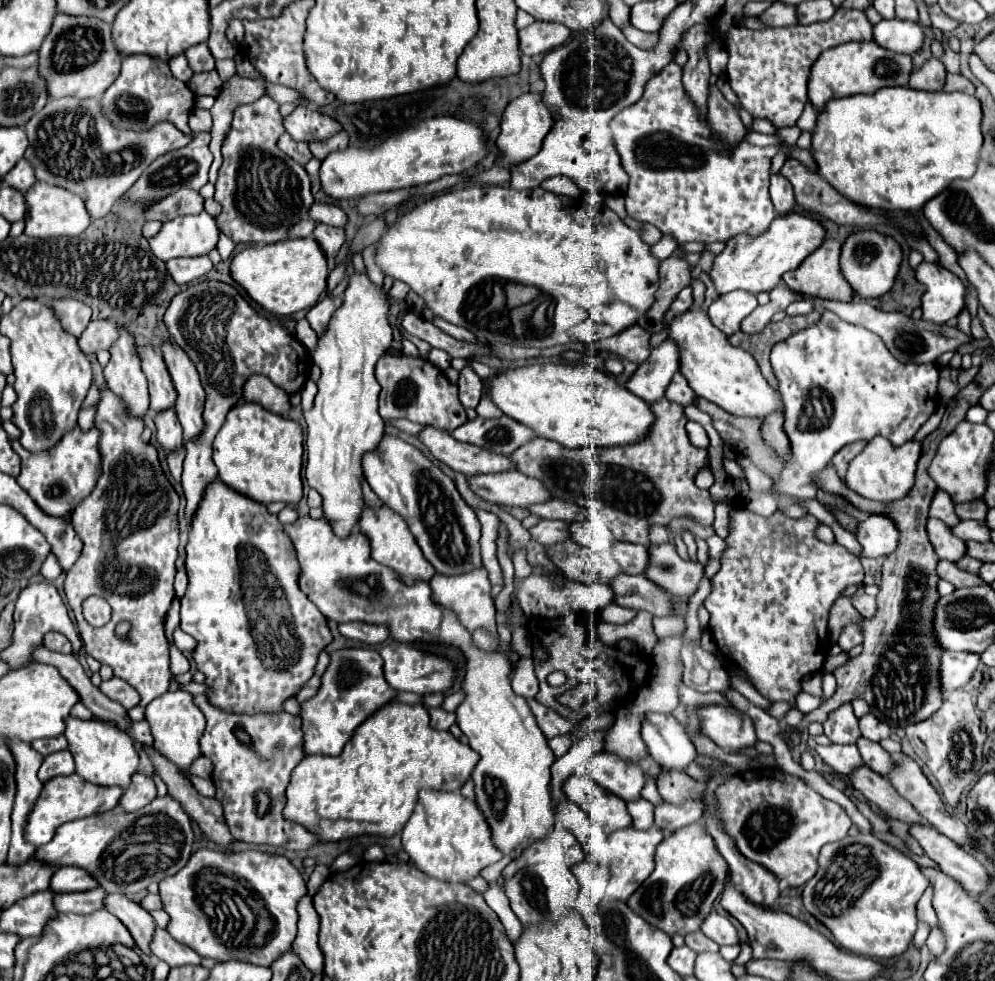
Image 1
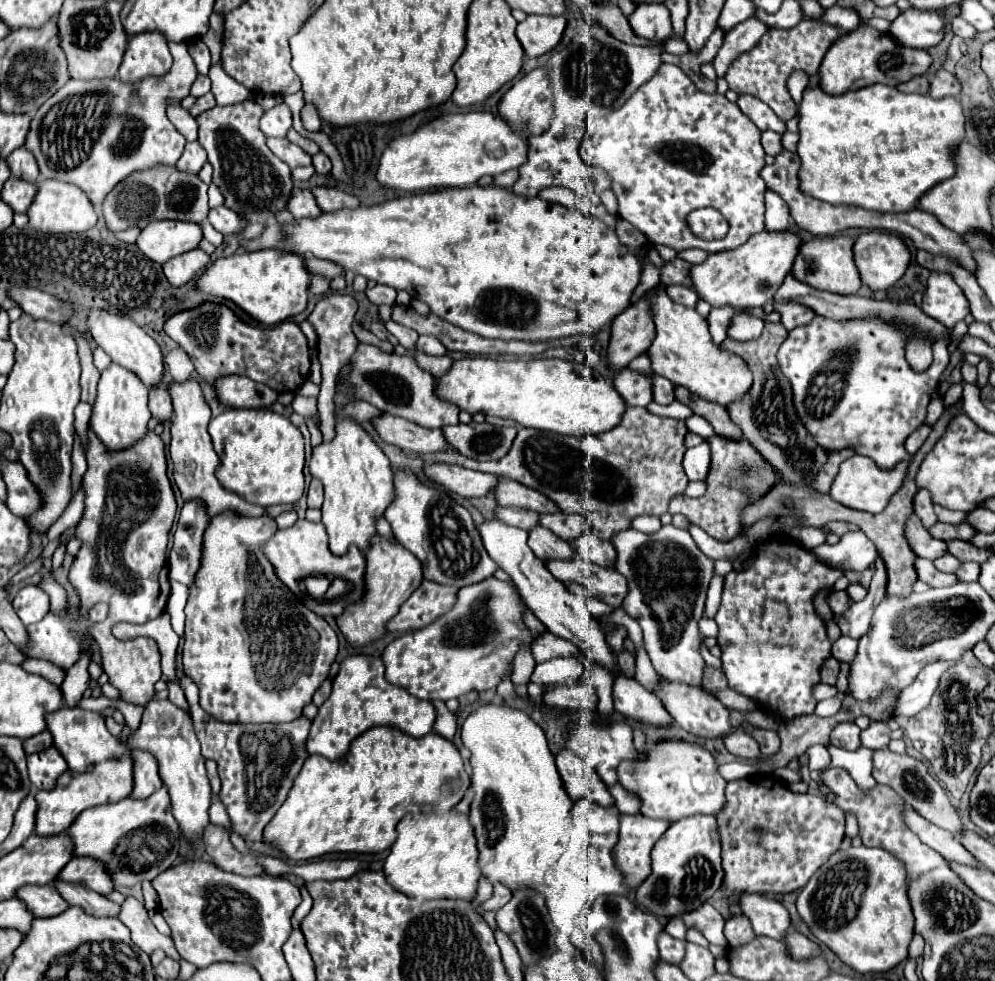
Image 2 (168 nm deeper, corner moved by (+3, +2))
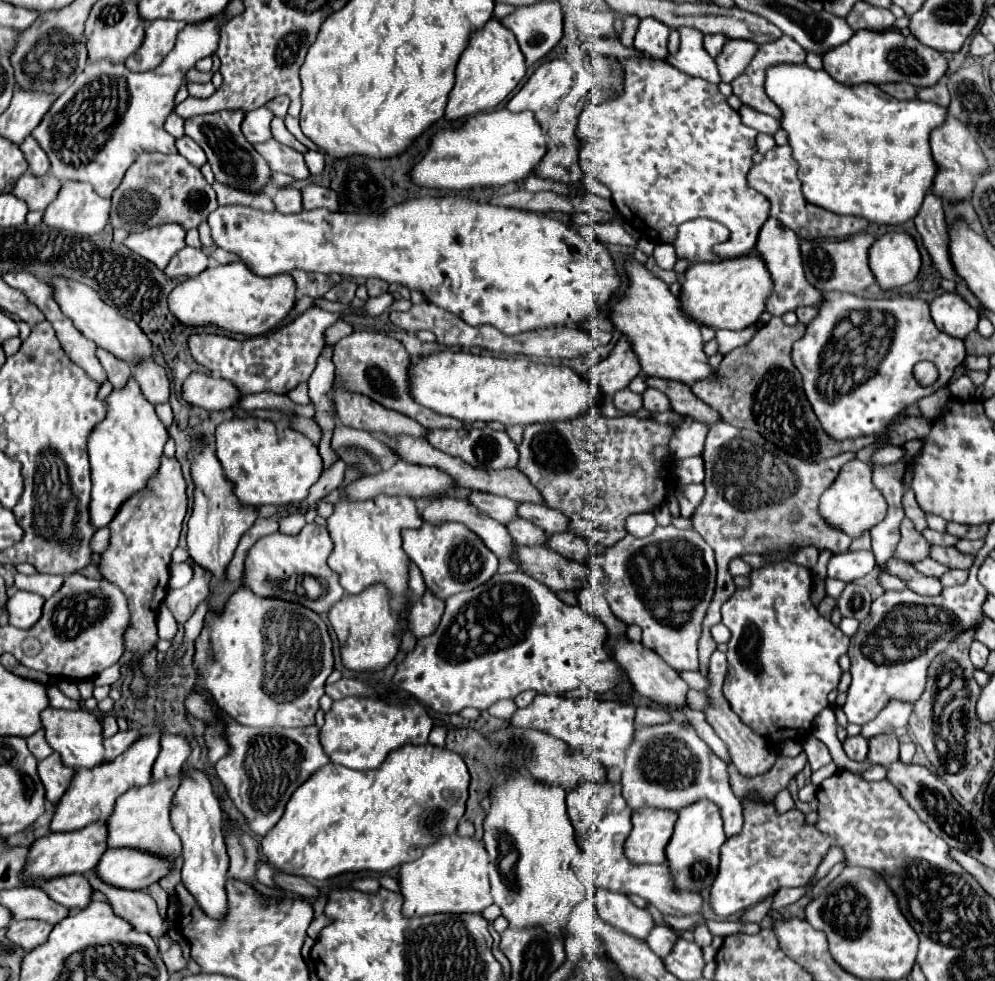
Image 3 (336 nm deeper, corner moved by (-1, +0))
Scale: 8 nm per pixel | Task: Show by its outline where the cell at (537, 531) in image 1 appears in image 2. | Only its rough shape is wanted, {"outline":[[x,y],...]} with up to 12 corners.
{"outline":[[497,508],[505,524],[533,530],[539,514],[519,508]]}

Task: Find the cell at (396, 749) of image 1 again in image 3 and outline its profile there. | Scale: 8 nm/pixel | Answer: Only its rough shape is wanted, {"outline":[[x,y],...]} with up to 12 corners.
{"outline":[[447,748],[325,764],[263,836],[277,872],[415,860],[465,814]]}

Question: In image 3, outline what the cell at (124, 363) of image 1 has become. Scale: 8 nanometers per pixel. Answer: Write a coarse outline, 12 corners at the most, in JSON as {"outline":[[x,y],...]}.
{"outline":[[129,378],[87,446],[91,524],[159,472],[167,428]]}

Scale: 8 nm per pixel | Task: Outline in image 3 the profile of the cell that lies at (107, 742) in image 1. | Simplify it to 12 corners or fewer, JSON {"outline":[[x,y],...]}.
{"outline":[[45,708],[47,744],[71,768],[103,762],[93,712]]}

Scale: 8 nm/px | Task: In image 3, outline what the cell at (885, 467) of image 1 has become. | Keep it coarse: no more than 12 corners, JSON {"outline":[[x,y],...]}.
{"outline":[[847,462],[821,494],[821,518],[861,538],[885,518],[871,466]]}

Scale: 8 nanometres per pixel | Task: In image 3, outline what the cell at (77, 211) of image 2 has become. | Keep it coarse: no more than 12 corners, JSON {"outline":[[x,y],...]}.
{"outline":[[63,182],[43,222],[99,234],[111,200],[87,182]]}

